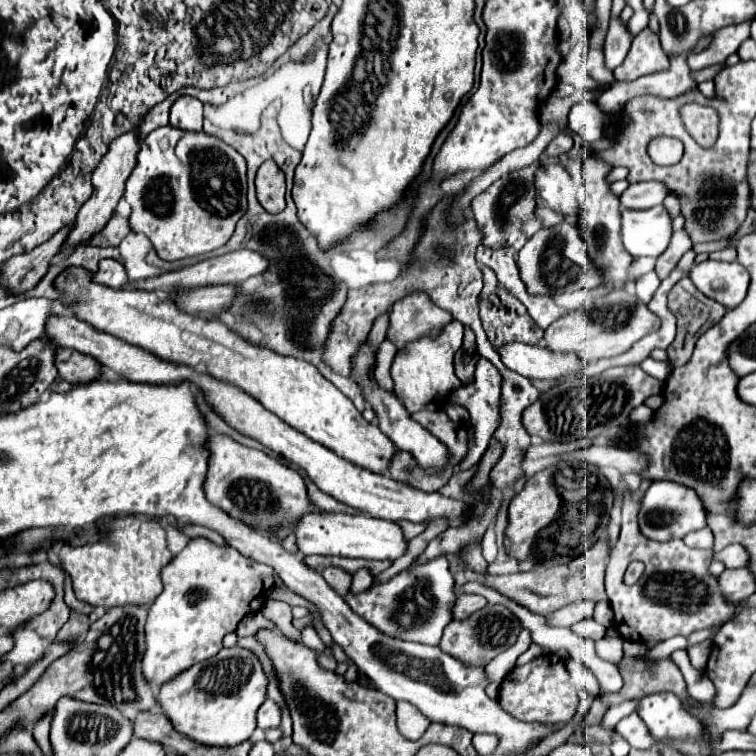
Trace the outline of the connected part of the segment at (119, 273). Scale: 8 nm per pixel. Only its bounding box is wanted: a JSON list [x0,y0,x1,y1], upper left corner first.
[95,259,127,289]

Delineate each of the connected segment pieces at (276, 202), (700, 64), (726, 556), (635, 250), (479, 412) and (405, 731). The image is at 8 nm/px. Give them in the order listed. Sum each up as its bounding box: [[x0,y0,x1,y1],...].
[[257,161,285,213],[687,21,749,71],[713,545,749,567],[621,205,671,257],[457,359,501,469],[397,701,429,739]]

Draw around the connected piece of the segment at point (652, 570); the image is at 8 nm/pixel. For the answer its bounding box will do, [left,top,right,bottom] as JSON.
[605,493,733,643]

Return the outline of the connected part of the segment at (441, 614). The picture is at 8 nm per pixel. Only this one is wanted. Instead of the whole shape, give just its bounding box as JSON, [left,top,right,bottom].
[345,557,455,645]

